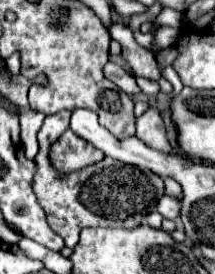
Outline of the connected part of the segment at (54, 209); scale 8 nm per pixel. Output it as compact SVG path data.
M71 111L45 117L37 135L41 149L35 157L37 171L33 175L33 191L47 215L49 227L63 237L67 247L75 247L83 227L139 227L143 217L153 211L157 201L163 197L163 179L151 171L143 171L109 157L105 157L101 163L95 163L93 167L85 167L85 171L77 171L77 175L55 175L47 155L53 139L57 139L57 135L69 127L69 117Z

